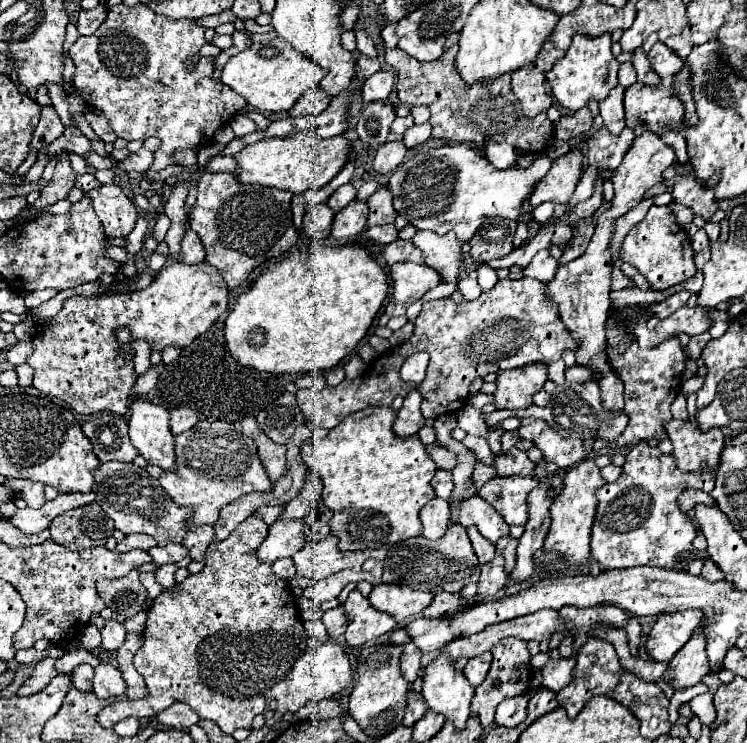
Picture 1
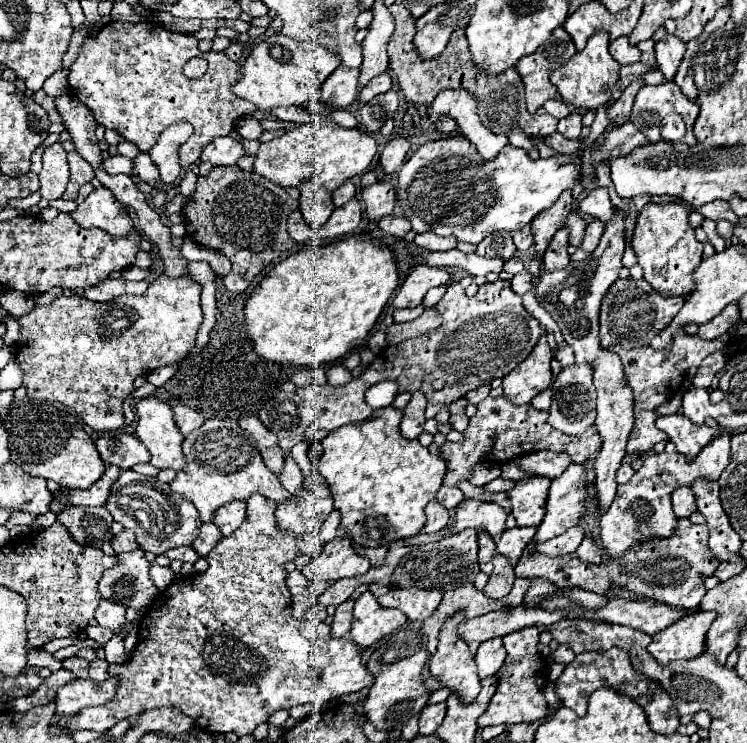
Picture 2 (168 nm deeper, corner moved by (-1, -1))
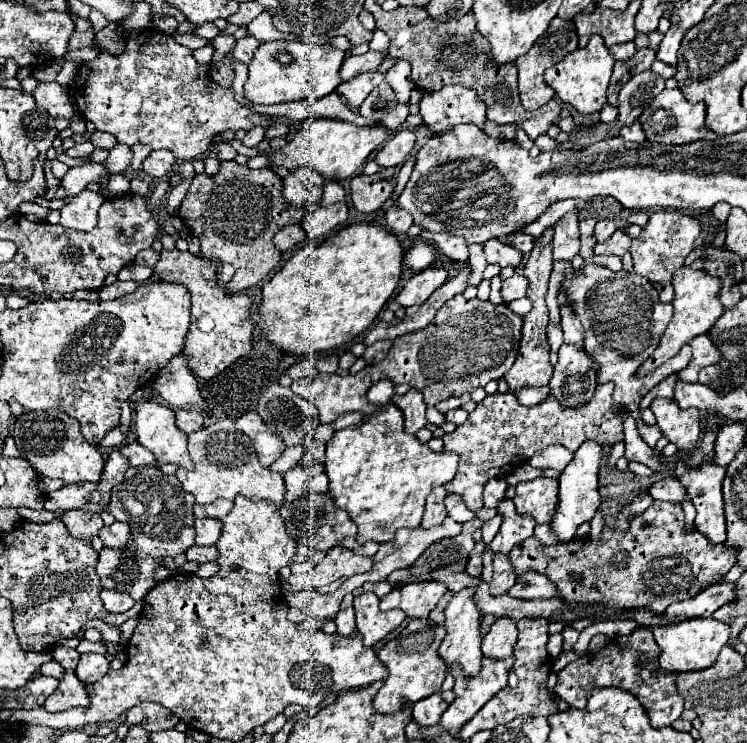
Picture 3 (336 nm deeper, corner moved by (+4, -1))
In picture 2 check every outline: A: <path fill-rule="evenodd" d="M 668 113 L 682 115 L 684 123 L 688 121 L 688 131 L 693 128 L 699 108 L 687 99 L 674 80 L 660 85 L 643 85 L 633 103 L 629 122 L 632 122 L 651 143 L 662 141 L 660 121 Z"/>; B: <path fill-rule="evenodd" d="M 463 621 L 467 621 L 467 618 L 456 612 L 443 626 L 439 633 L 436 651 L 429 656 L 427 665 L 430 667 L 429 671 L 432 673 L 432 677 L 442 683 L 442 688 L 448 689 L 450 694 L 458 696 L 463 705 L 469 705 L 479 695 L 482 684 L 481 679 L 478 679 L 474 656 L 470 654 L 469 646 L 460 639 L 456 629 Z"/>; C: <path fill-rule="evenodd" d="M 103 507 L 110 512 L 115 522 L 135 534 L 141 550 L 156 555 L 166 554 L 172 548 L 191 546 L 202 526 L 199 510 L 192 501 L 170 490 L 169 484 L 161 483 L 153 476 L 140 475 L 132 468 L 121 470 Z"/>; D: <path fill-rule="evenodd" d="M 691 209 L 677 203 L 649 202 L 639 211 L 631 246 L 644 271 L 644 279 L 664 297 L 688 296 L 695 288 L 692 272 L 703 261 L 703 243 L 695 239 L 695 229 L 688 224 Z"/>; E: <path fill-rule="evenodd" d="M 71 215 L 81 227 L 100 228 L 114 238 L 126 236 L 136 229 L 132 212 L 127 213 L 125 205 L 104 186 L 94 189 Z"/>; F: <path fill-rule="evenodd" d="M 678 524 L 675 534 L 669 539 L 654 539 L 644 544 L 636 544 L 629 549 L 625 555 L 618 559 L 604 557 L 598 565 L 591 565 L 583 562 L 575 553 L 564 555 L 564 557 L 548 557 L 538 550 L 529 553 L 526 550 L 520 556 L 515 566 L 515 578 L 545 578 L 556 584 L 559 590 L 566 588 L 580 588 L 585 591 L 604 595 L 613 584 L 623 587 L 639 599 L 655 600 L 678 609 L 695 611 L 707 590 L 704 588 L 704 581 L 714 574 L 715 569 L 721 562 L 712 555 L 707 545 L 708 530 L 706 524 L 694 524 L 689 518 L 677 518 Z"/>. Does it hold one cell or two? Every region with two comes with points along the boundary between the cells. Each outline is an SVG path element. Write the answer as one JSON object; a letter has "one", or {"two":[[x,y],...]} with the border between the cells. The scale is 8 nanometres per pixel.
{"A":"one","B":"one","C":"one","D":"one","E":"one","F":"one"}

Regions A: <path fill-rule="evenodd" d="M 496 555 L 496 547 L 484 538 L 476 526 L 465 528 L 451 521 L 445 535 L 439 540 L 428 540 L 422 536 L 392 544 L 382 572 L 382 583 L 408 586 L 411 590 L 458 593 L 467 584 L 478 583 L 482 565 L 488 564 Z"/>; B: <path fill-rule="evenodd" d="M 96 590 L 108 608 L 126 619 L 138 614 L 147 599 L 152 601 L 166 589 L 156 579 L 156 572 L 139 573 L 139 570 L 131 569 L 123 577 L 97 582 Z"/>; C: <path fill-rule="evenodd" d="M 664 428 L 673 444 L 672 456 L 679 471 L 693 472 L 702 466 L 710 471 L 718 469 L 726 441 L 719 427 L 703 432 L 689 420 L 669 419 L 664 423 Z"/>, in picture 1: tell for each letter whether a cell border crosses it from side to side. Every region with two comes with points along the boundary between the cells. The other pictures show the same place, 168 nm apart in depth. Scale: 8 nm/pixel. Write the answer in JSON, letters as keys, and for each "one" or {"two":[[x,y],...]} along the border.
{"A":{"two":[[466,529],[474,554],[482,564]]},"B":{"two":[[140,573],[139,580],[148,598]]},"C":"one"}

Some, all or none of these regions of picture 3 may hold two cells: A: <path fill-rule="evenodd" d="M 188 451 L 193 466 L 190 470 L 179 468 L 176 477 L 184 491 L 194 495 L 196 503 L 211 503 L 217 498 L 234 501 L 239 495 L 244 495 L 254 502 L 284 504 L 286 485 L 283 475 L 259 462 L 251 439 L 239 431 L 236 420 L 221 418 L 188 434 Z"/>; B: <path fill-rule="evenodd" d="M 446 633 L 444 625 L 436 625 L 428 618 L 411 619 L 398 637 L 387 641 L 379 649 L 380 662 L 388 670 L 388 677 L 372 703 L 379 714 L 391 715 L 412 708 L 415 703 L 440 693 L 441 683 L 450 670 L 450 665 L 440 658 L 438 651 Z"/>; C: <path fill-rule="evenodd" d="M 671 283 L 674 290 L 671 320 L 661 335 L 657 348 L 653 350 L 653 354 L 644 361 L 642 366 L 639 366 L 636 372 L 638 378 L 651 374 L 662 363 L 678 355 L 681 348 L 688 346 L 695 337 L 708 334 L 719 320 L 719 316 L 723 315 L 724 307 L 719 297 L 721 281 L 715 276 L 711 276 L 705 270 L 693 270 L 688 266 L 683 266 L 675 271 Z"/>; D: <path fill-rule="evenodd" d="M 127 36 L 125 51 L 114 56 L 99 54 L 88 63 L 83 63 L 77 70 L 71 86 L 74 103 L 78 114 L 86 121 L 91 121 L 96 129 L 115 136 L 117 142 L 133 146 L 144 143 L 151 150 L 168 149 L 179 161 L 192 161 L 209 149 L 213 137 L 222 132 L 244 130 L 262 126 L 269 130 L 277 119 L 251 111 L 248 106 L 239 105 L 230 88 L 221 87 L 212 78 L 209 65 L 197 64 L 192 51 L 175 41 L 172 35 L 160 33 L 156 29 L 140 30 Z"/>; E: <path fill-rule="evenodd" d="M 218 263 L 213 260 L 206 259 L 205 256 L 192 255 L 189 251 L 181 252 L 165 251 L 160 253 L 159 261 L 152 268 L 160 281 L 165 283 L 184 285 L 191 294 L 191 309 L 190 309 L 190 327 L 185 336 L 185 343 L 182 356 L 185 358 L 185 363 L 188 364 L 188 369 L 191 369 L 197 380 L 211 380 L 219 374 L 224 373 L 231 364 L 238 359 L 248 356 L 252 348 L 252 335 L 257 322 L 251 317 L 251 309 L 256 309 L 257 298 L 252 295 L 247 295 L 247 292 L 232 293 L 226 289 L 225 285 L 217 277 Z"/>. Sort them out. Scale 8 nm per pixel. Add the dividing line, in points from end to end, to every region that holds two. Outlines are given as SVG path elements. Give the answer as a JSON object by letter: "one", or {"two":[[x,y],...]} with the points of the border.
{"A":"one","B":"one","C":"one","D":"one","E":"one"}

